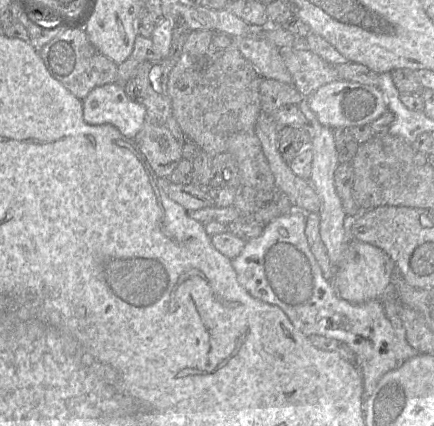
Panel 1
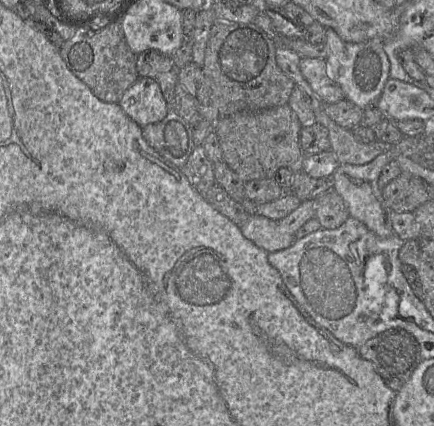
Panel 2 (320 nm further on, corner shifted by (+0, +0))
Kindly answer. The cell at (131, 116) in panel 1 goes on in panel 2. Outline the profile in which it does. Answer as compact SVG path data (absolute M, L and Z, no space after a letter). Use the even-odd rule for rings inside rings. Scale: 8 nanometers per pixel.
M138 77L126 90L118 105L141 128L161 122L171 108L159 84L147 77Z

